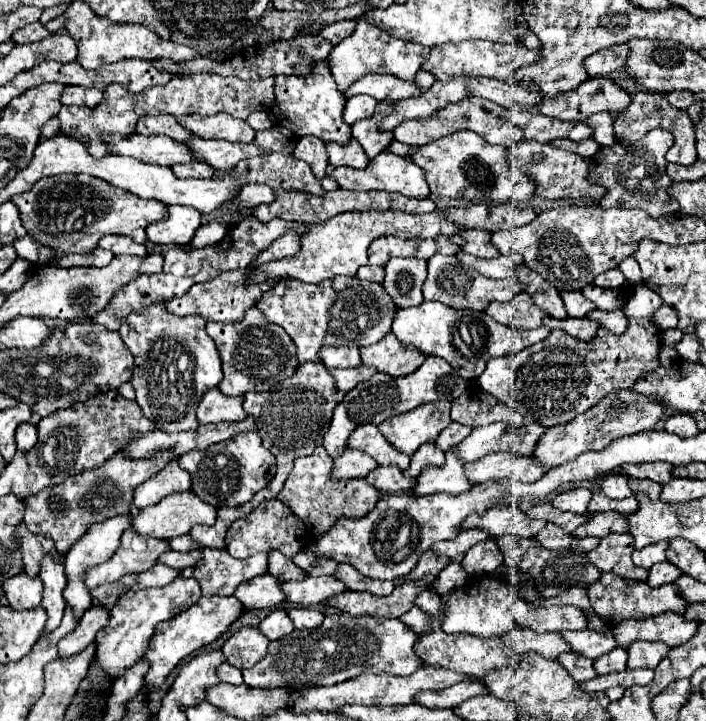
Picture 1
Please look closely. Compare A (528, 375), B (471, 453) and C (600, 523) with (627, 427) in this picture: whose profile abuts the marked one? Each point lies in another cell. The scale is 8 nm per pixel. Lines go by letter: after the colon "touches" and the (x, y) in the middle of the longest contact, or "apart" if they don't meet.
A: touches (589, 409)
B: touches (536, 442)
C: apart

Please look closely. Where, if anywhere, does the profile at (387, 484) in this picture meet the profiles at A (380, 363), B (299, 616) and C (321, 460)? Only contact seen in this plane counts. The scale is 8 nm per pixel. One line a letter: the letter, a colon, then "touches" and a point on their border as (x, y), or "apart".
A: apart
B: apart
C: touches (372, 486)

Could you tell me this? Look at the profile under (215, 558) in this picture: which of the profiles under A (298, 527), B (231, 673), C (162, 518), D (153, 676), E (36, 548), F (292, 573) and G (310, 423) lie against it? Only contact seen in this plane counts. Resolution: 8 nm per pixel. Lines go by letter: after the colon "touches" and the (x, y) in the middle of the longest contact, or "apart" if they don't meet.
A: touches (243, 558)
B: apart
C: apart
D: touches (217, 595)
E: apart
F: touches (267, 562)
G: touches (213, 547)

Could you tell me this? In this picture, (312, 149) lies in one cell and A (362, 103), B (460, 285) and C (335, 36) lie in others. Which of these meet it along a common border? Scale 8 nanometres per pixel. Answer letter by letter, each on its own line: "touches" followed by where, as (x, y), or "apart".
A: apart
B: apart
C: apart

